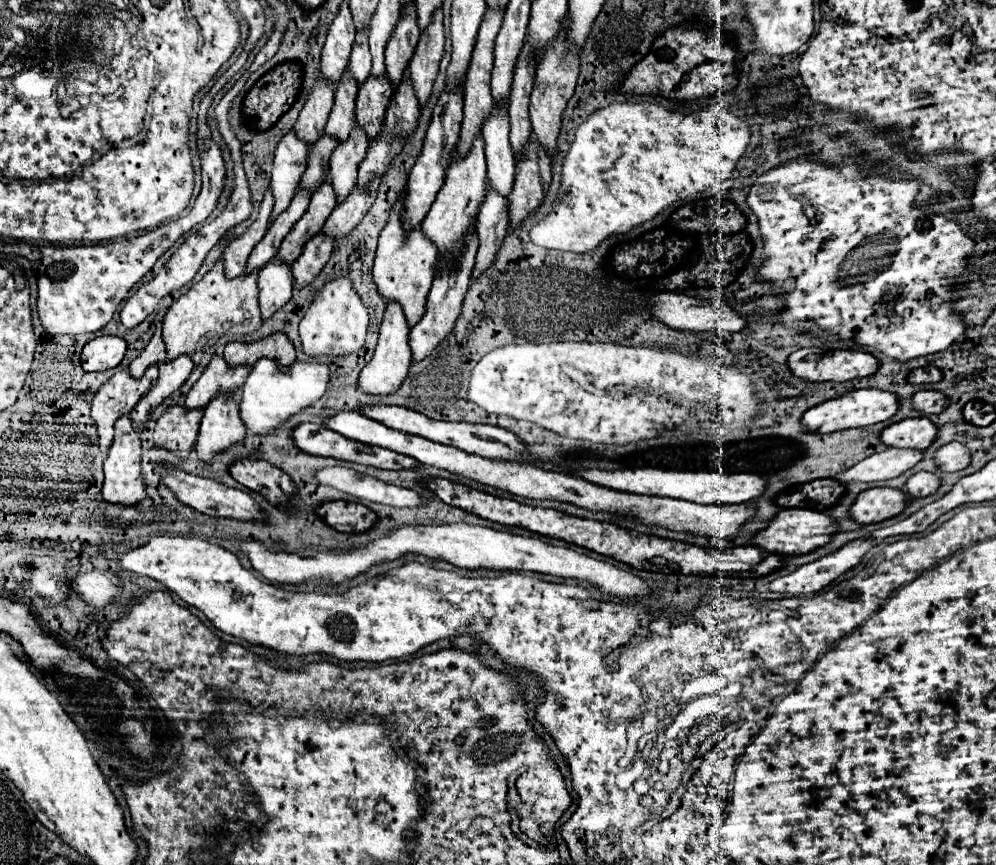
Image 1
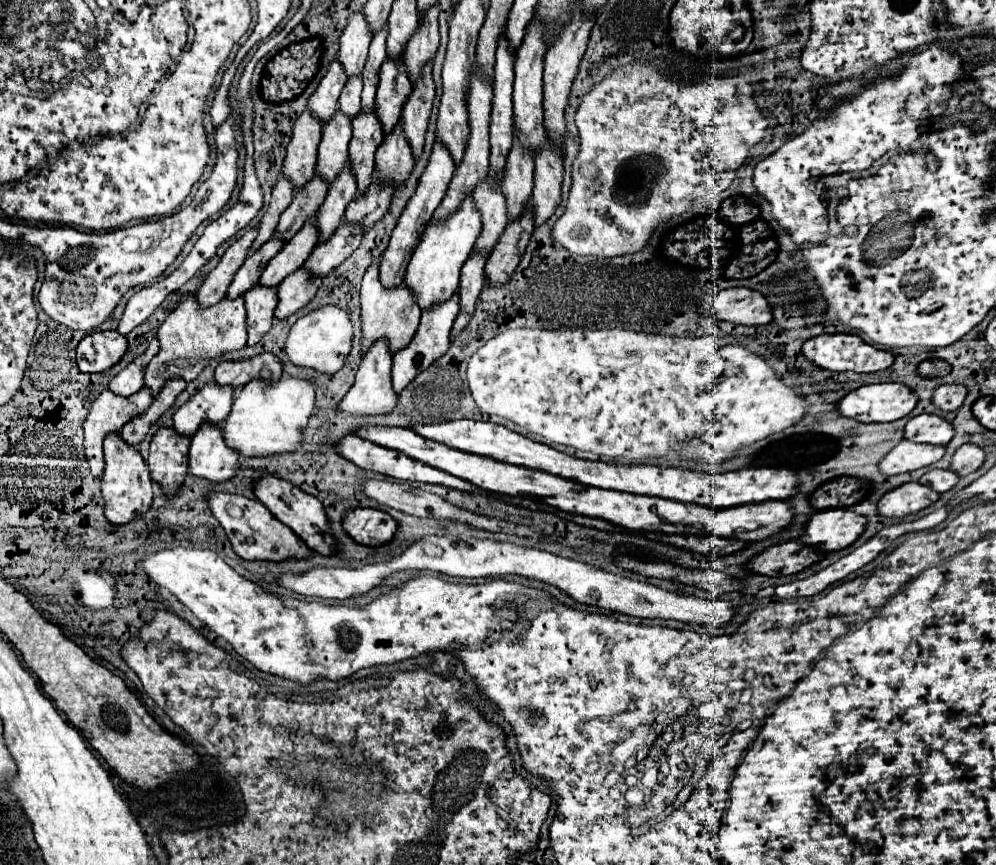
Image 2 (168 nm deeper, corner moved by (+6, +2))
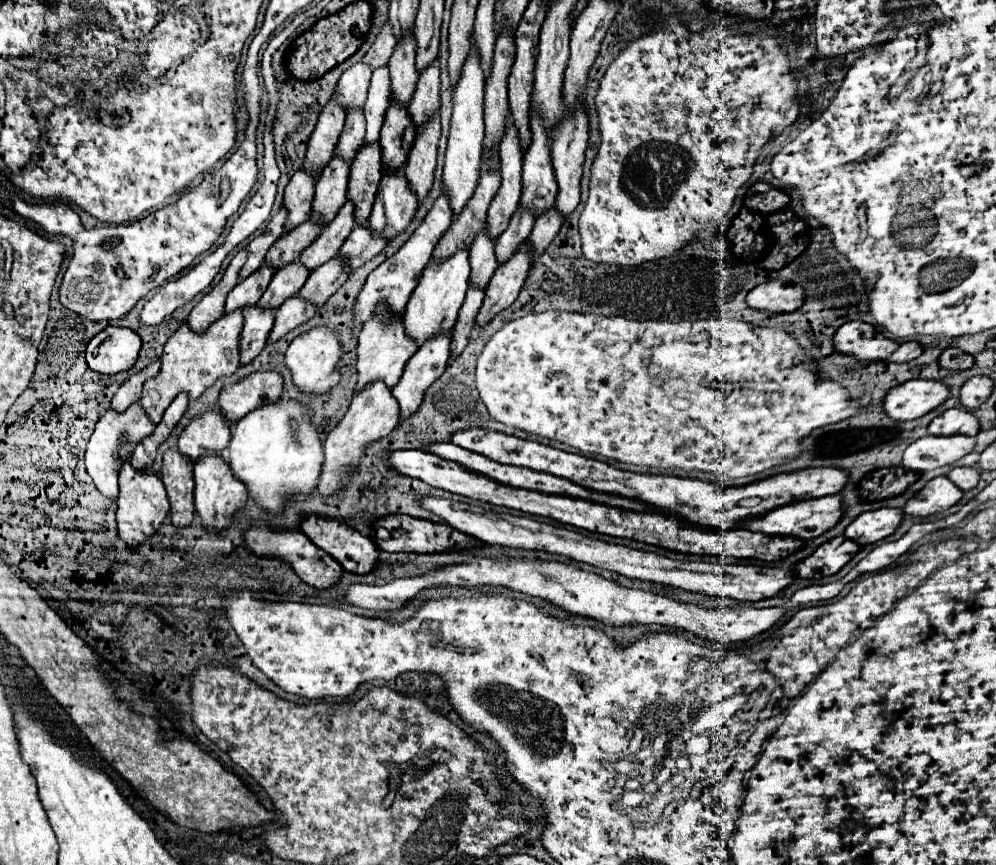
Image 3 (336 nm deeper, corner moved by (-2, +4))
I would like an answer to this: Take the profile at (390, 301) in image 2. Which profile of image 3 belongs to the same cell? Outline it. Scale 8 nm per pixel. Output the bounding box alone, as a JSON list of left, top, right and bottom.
[355,306,419,392]

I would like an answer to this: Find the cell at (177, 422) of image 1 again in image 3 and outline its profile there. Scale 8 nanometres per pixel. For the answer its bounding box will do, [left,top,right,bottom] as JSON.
[161,450,195,526]

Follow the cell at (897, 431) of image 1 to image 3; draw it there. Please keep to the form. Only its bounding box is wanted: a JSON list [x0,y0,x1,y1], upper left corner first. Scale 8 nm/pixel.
[927,408,979,436]

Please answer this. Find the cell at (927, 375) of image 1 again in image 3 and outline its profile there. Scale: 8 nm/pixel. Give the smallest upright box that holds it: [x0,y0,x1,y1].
[939,348,975,370]

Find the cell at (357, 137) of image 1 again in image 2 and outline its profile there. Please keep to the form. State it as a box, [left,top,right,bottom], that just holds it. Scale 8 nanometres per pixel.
[317,162,357,240]

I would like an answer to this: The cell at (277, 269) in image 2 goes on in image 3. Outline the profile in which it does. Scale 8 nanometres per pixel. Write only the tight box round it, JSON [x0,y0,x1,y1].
[257,262,309,310]

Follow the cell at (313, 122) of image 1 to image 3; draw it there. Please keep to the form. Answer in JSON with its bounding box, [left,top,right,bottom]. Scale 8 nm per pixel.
[283,170,315,232]

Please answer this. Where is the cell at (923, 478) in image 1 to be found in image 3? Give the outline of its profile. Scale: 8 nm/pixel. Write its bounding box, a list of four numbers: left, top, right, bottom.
[949,468,979,490]

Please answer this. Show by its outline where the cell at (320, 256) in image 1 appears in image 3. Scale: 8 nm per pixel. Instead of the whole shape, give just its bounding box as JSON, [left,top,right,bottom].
[267,296,317,344]

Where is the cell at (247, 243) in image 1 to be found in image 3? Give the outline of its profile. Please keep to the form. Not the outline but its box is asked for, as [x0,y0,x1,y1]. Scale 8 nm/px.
[187,250,247,332]

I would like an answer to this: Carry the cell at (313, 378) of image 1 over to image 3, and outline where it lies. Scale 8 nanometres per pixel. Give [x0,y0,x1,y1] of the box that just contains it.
[229,400,323,514]

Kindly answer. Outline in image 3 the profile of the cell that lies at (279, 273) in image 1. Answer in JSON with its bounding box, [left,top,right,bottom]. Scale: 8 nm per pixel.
[239,308,273,364]

